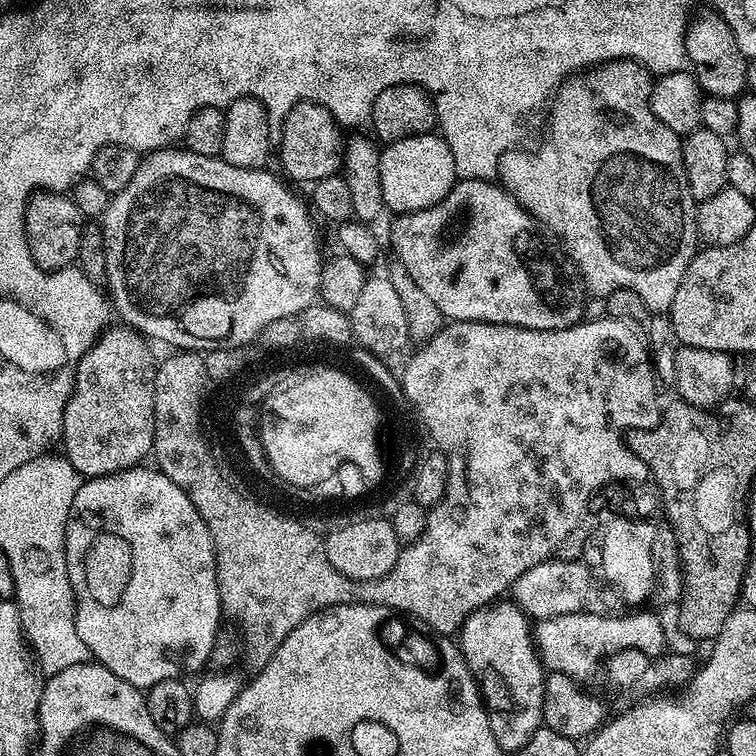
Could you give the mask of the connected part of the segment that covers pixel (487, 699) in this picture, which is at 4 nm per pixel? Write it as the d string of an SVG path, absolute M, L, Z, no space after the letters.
M496 602L470 613L460 627L458 640L473 661L484 660L480 664L484 673L479 673L478 687L484 698L484 708L488 711L494 742L498 742L505 754L522 750L544 722L546 669L530 635L529 617L511 602Z

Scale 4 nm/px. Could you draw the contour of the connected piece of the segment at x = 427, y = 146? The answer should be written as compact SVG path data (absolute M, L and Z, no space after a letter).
M439 134L394 140L385 148L388 149L380 152L380 182L384 207L389 213L426 210L442 202L442 198L446 198L448 191L458 183L450 148Z

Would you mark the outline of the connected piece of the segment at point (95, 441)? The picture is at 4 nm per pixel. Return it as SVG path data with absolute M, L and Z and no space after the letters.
M119 326L120 328L109 327L102 332L96 343L88 349L88 352L78 362L76 367L76 384L72 388L72 396L68 400L68 405L64 411L64 430L62 433L63 455L67 456L74 470L78 470L81 477L91 478L94 476L109 476L111 472L124 472L128 468L135 468L141 462L147 461L148 441L152 441L154 430L156 429L156 419L154 418L154 398L155 398L155 376L153 368L153 353L148 353L145 337L141 336L134 328Z

